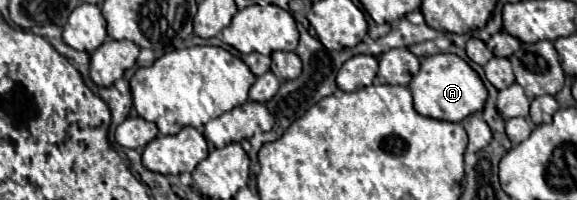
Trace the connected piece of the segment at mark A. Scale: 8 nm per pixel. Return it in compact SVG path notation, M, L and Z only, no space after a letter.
M438 53L424 57L420 61L420 71L412 77L408 89L412 91L414 97L414 109L420 115L454 123L460 123L468 115L482 111L488 99L488 91L480 75L464 59L452 53Z

